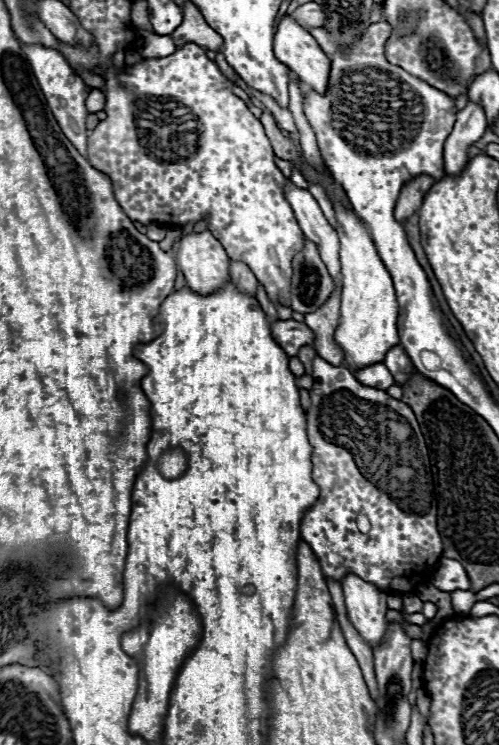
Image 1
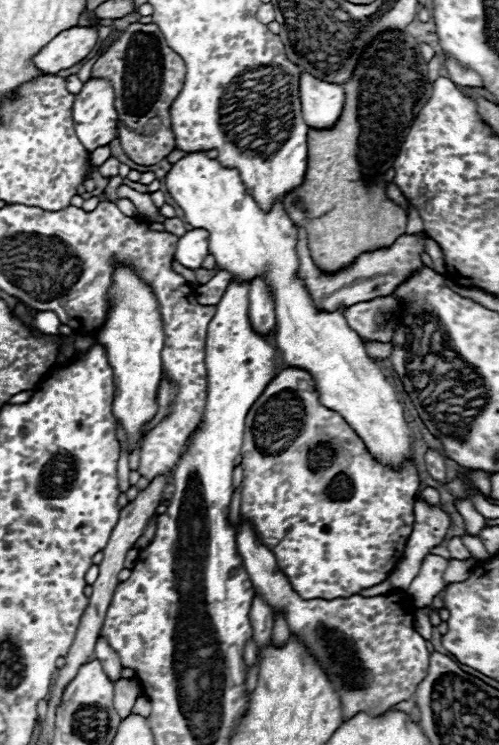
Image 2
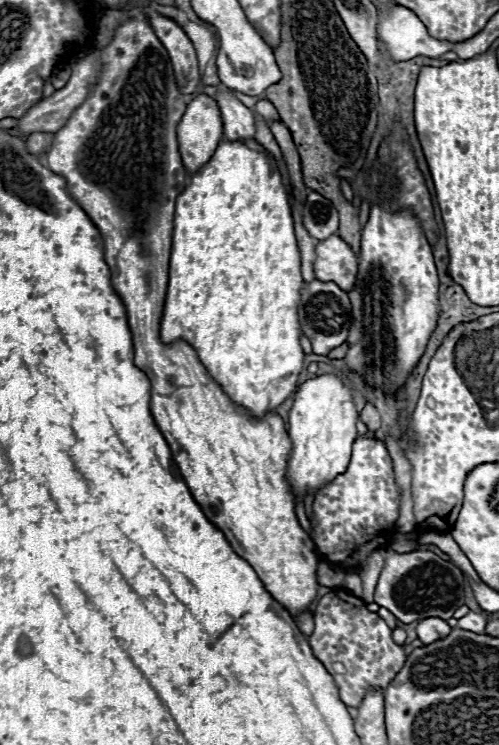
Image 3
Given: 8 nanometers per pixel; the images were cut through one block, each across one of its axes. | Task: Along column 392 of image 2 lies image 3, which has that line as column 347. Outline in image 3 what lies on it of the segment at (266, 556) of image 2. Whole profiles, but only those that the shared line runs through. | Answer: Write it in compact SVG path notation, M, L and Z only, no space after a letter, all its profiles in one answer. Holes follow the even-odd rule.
M332 590L322 596L314 610L314 622L314 632L308 638L312 652L334 676L340 698L346 706L358 706L368 686L386 688L394 674L404 666L406 652L402 646L394 644L392 630L376 612L368 612L364 600L346 590ZM334 664L342 664L344 668L332 668Z

